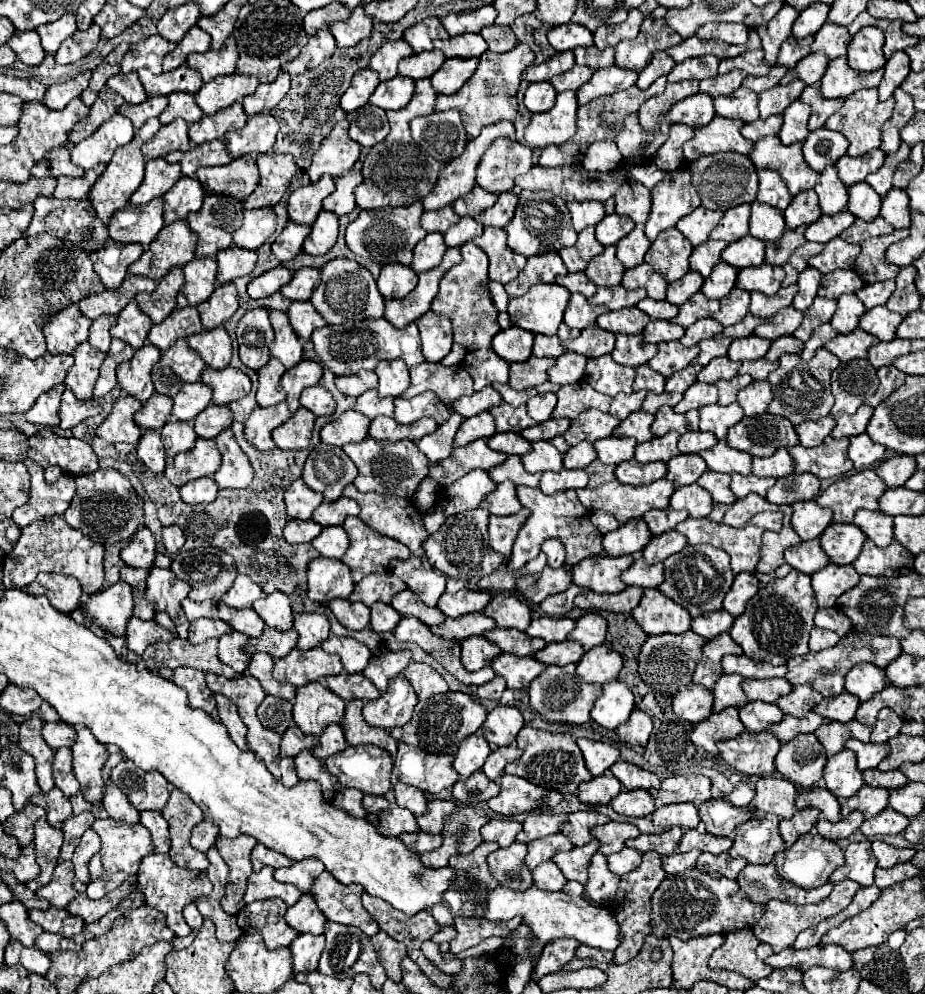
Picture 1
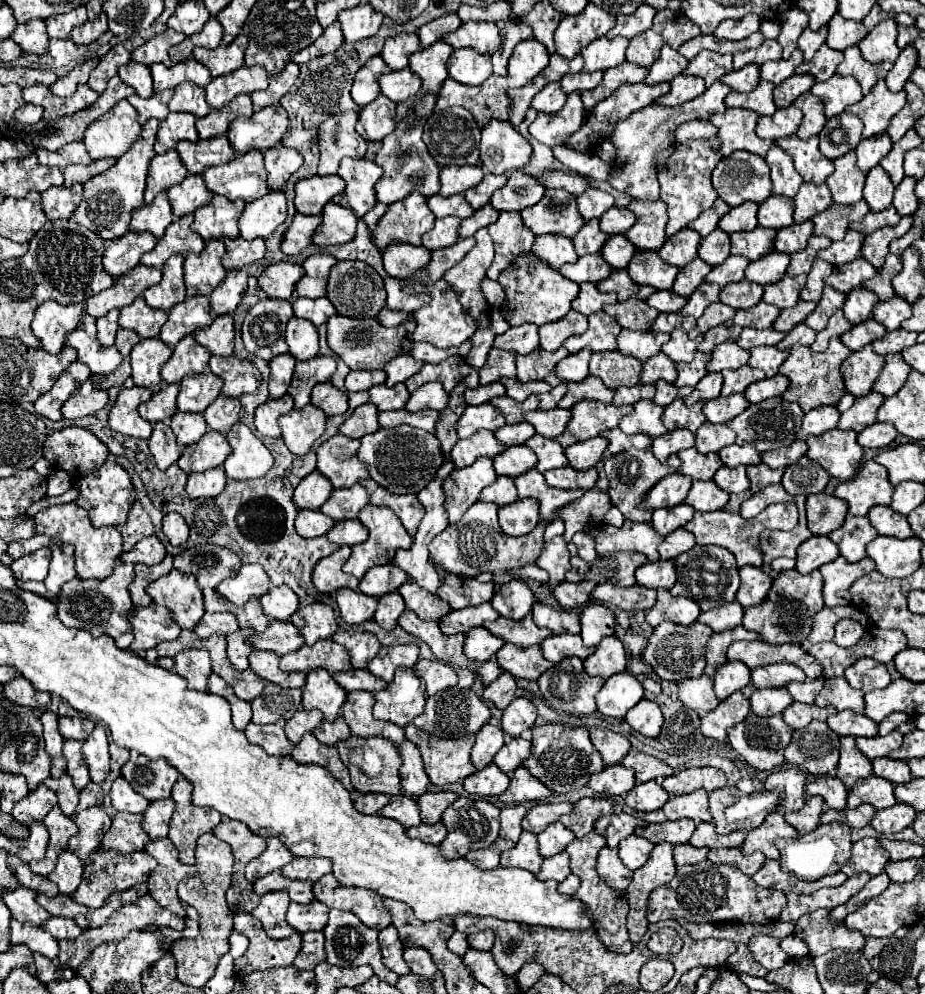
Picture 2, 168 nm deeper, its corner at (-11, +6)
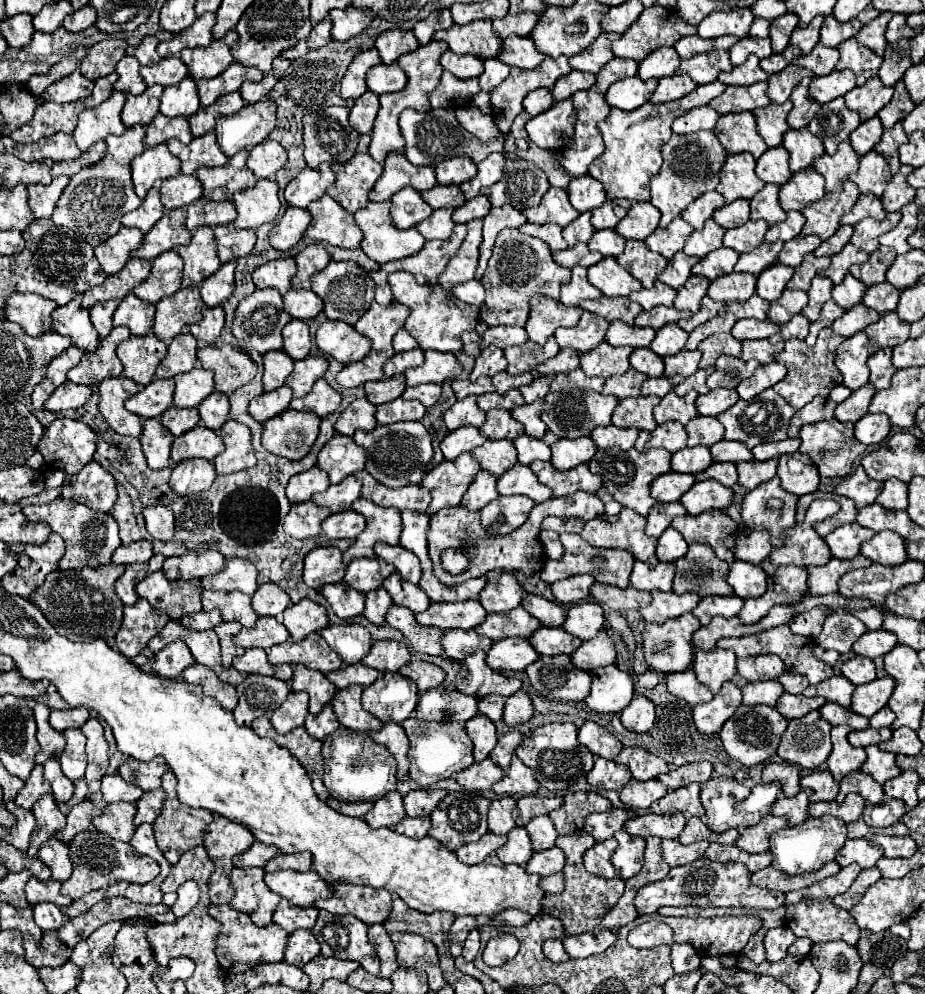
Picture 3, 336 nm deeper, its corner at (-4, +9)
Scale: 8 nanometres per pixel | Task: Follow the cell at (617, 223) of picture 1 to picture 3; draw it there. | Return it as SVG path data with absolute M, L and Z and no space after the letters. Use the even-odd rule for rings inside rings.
M604 202L600 208L592 212L592 226L596 230L602 228L616 228L616 224L626 216L626 210L616 202Z

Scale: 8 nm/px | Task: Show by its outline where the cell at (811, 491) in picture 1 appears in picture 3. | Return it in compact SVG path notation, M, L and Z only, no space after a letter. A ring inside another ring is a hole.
M800 452L780 456L778 478L782 482L782 488L796 496L816 492L818 484L820 484L818 468L810 460L810 456L800 454Z

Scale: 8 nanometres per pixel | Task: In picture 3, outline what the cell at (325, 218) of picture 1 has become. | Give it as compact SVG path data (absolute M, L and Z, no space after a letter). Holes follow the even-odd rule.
M328 194L314 200L308 206L308 212L312 214L312 224L304 234L306 238L340 248L360 246L362 232L358 224L354 224L352 214L344 212L344 208L338 202L334 202Z

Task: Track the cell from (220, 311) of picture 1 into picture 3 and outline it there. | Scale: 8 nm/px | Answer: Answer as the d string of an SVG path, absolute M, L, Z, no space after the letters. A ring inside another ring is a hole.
M226 262L220 266L220 270L214 276L204 280L204 284L200 286L200 296L206 306L220 306L232 294L234 272L236 272L236 264Z

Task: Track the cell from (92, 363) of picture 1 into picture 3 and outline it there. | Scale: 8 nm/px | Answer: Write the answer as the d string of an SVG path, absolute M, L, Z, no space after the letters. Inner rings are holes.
M74 298L66 306L56 308L52 320L54 320L54 330L58 334L70 336L74 346L78 346L90 354L94 354L98 350L98 342L100 342L98 332L94 332L90 314L88 314L88 310L80 308L78 298Z

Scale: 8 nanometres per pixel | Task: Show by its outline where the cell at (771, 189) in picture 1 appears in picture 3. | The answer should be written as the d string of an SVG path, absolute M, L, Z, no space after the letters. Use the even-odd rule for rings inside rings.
M782 146L768 148L756 162L756 174L766 182L766 184L776 184L782 186L786 180L790 180L792 172L788 168L788 152Z

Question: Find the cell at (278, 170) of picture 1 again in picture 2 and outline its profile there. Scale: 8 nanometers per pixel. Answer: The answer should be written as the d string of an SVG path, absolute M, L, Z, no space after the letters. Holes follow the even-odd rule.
M273 147L265 151L265 169L267 169L267 187L271 191L283 189L287 179L303 165L303 157L295 149Z

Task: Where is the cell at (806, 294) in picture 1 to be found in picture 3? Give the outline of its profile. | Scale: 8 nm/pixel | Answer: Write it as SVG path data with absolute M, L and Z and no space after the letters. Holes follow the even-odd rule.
M806 254L804 262L796 268L792 280L788 282L788 290L810 290L810 280L830 264L830 258L816 258L814 254Z

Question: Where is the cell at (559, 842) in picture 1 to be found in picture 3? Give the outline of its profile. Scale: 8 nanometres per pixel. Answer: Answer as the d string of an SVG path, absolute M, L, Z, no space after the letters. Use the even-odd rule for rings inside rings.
M538 816L534 820L530 820L530 824L524 826L532 838L532 848L534 852L542 852L554 846L558 832L550 820L550 816Z

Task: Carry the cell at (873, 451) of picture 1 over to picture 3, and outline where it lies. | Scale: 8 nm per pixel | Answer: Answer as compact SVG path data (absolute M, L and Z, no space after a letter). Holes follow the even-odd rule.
M866 414L856 422L854 436L870 446L870 444L880 444L888 434L890 434L890 420L886 414Z

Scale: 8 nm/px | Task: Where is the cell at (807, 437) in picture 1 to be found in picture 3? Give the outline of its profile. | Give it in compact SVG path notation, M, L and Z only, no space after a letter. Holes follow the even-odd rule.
M816 396L810 404L806 404L802 410L798 410L794 414L794 418L790 420L790 426L788 426L788 436L796 438L798 430L804 424L814 424L814 422L822 422L822 420L834 418L834 410L836 410L836 402L832 402L830 398Z

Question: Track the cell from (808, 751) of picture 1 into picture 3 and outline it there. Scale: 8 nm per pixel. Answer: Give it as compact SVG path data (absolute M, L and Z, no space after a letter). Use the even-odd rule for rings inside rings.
M818 710L806 714L806 718L790 720L786 732L782 734L778 756L808 770L820 768L832 752L830 728L832 726L820 716Z

